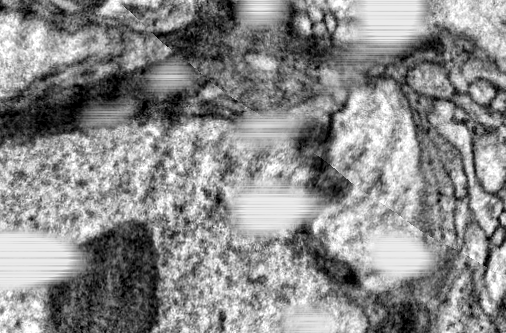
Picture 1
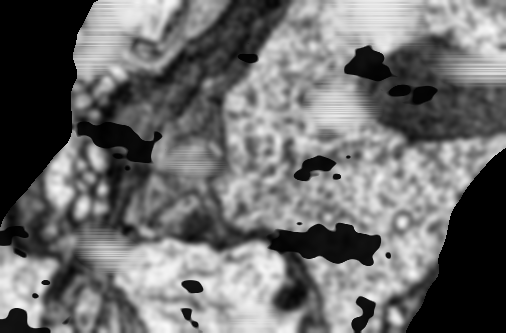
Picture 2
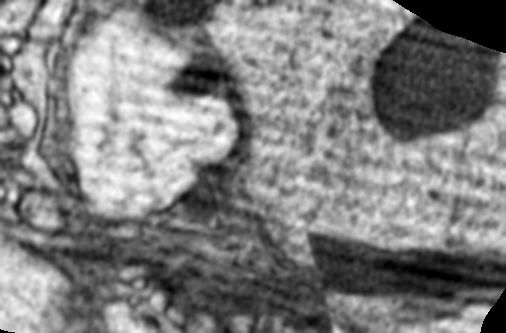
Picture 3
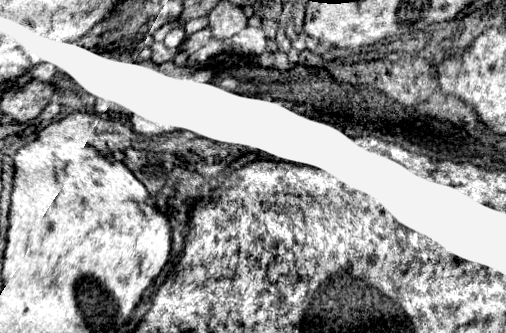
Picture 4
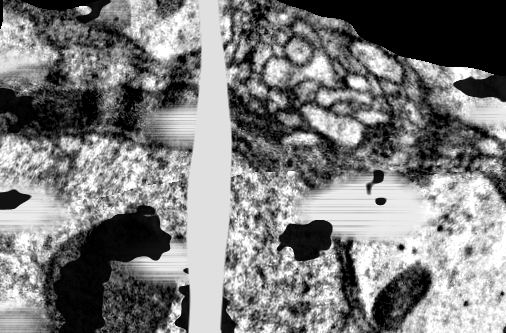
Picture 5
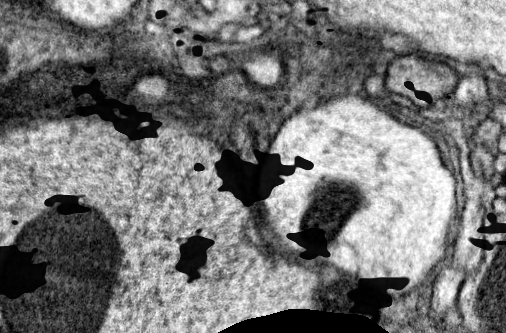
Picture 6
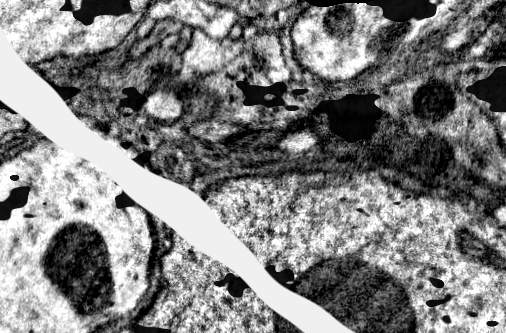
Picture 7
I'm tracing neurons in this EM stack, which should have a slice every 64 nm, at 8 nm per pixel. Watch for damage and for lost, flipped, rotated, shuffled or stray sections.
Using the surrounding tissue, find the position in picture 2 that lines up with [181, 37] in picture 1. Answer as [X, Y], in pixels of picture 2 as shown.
[173, 69]

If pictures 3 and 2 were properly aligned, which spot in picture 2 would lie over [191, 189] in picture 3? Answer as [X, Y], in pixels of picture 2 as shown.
[199, 236]

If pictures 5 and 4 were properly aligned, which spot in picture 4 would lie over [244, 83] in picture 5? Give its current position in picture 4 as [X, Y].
[278, 63]

